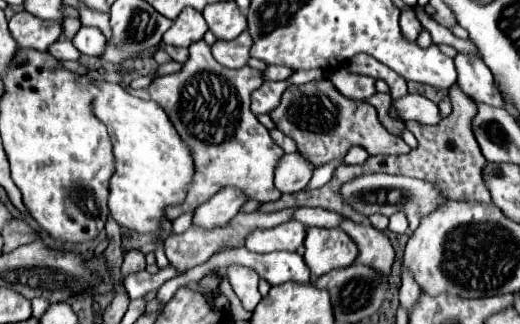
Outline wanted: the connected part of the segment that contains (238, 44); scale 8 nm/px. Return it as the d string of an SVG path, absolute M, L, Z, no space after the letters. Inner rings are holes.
M243 31L233 41L215 41L211 45L211 53L221 65L231 67L231 69L239 69L239 67L247 65L251 45L253 45L253 41L251 41L249 33Z

